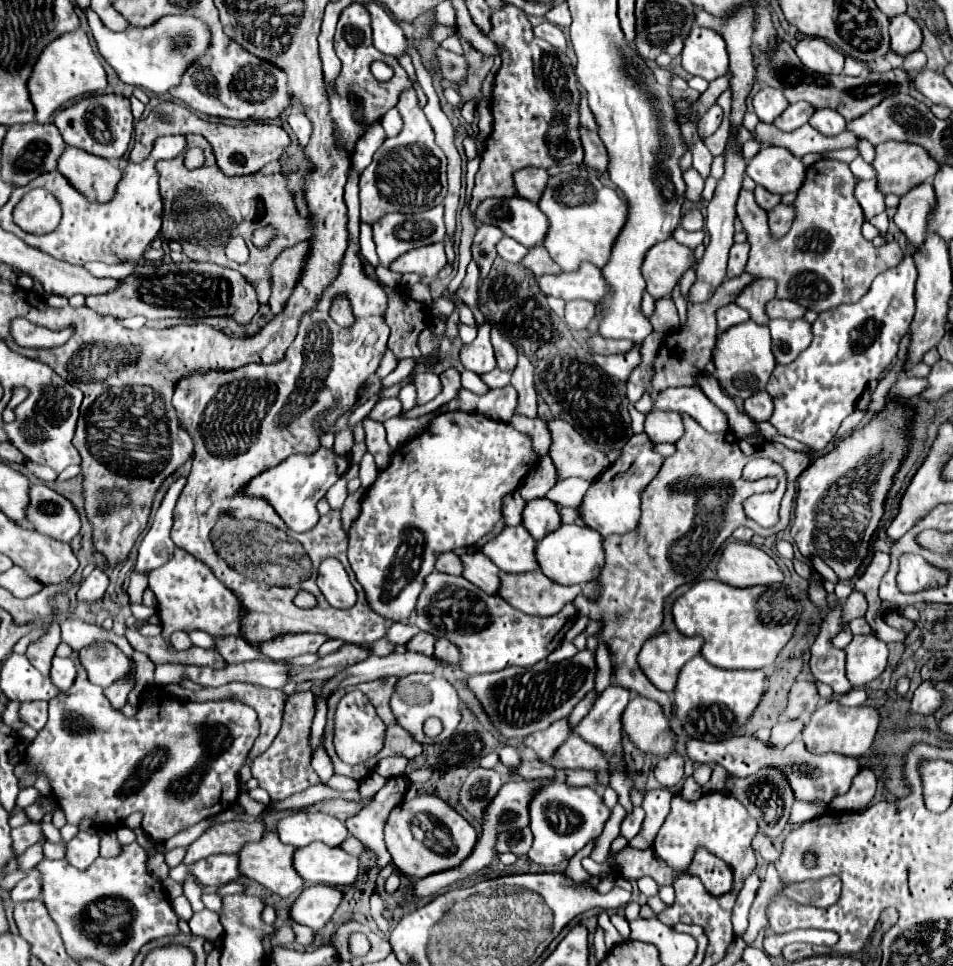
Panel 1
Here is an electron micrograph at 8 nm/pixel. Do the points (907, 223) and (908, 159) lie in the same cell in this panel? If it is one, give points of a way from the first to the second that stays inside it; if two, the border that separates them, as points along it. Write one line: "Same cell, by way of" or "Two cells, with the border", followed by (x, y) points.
Two cells, with the border (900, 197), (904, 196), (907, 192), (909, 192), (911, 188), (914, 188), (915, 186), (921, 185), (923, 182), (931, 180)

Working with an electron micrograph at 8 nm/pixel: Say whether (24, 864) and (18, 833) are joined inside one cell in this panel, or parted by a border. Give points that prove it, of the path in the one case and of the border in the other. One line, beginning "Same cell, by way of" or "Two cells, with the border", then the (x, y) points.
Two cells, with the border (17, 856), (24, 854), (29, 848), (31, 848), (31, 846), (34, 846), (38, 842), (41, 842), (41, 839), (44, 835)

